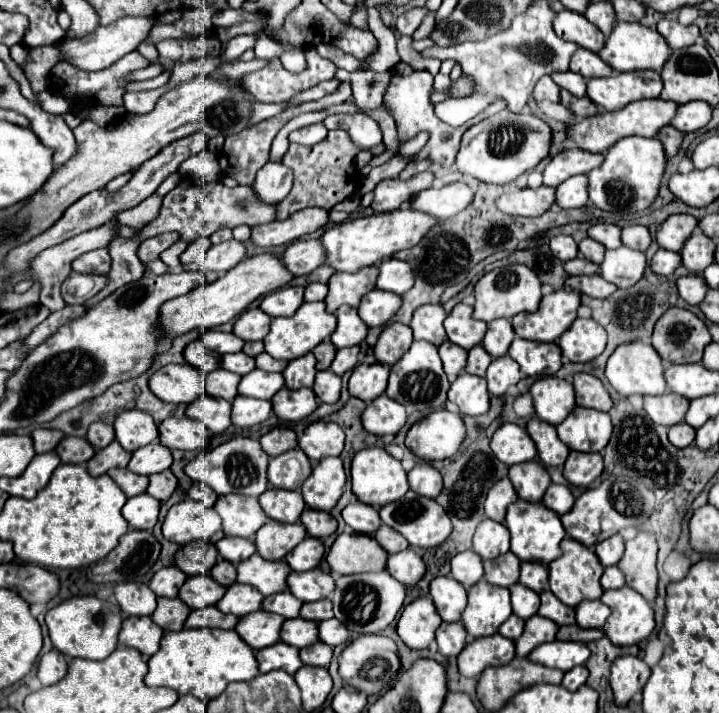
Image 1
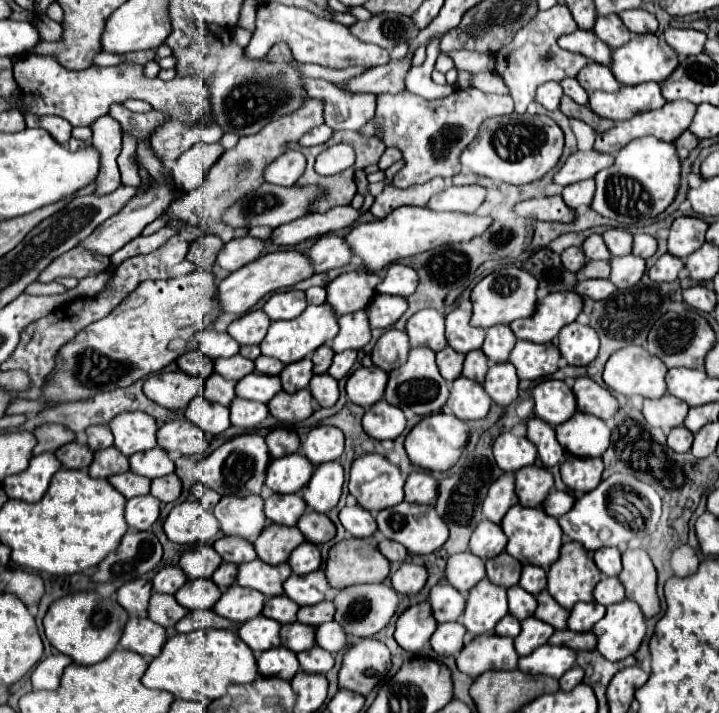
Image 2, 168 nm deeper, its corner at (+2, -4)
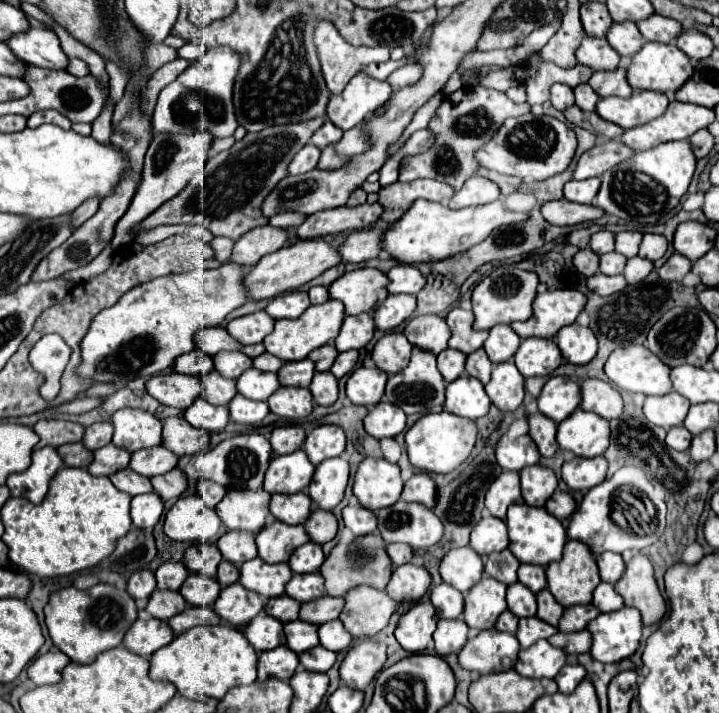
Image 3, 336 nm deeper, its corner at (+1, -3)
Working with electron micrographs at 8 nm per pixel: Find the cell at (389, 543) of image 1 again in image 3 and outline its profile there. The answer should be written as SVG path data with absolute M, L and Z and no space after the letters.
M390 543L390 545L386 545L386 553L388 553L388 557L392 559L394 565L404 565L414 555L414 551L410 547L406 547L404 543Z

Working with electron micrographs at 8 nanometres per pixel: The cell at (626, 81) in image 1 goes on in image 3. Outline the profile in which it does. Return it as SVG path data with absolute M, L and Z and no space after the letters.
M634 91L630 99L606 97L596 105L596 113L606 119L618 123L622 129L630 129L650 119L662 115L668 107L668 97L658 91Z

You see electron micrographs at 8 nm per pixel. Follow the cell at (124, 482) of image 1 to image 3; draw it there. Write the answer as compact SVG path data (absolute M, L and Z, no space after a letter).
M130 467L128 469L122 469L114 475L110 475L110 481L114 483L116 489L128 493L128 495L140 495L140 493L150 493L152 491L152 483L148 477L144 475L138 475L134 473Z

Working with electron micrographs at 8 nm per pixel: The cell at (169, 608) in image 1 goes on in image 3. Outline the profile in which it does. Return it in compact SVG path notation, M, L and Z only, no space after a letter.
M156 589L150 595L150 601L148 601L146 609L152 617L156 617L160 621L168 621L170 617L174 617L180 611L186 609L186 601L178 591L160 591L160 589Z

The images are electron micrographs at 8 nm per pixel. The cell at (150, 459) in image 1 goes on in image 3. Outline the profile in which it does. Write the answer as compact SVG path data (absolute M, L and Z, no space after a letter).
M162 445L152 449L140 449L132 453L130 469L144 475L144 477L156 477L172 471L178 463L178 457L172 451L166 451Z

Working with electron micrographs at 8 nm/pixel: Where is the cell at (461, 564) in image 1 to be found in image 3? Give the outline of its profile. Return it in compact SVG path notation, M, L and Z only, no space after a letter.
M470 547L452 549L440 563L440 575L448 585L466 595L484 575L482 557Z

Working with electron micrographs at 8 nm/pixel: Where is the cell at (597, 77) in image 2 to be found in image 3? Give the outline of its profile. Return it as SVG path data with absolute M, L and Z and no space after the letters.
M626 61L618 65L614 71L594 71L588 85L600 95L600 97L630 97L634 89L626 83Z

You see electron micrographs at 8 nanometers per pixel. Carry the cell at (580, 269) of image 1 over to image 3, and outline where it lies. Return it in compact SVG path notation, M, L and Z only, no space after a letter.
M604 253L600 255L600 273L604 275L618 275L622 273L622 267L626 265L626 257L618 253Z

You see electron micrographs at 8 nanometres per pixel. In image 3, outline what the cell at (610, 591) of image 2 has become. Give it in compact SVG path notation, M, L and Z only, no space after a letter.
M600 583L596 589L594 589L594 601L592 601L602 613L608 613L608 611L616 611L616 609L622 609L624 607L624 599L616 593L614 585L610 583Z

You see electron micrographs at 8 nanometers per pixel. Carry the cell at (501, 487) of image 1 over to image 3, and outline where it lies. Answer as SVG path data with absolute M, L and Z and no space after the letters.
M504 471L486 493L486 509L498 519L506 519L506 509L512 503L524 503L520 495L520 477L516 471Z

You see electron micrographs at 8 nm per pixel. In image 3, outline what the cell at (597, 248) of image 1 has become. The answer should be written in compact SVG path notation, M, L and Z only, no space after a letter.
M604 229L598 231L598 233L594 233L592 239L590 239L590 249L592 249L596 255L614 251L614 233L604 231Z

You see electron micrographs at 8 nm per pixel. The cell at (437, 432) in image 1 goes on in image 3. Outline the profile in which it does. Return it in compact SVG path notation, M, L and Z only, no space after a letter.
M448 411L420 417L406 433L406 449L410 463L426 473L450 473L470 455L476 443L476 423Z

